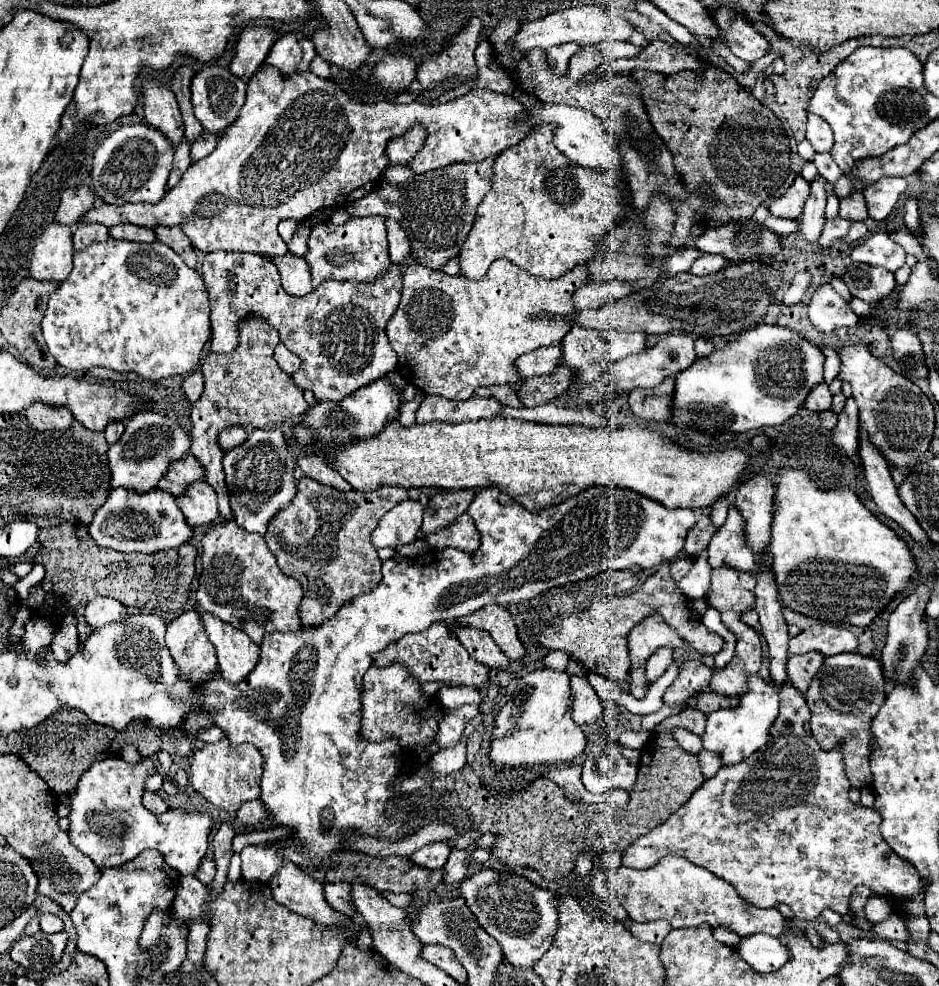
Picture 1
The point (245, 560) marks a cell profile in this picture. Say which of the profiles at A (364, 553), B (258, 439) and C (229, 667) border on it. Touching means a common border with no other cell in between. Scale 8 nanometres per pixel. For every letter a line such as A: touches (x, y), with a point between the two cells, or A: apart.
A: touches (287, 576)
B: touches (245, 529)
C: touches (231, 625)

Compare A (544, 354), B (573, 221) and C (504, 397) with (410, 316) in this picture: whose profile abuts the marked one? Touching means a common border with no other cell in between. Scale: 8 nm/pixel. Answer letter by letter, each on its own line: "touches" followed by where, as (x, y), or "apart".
A: touches (526, 352)
B: touches (519, 268)
C: touches (491, 385)

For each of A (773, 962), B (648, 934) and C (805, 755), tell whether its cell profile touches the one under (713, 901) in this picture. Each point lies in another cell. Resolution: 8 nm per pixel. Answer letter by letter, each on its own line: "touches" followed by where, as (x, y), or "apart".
A: touches (762, 932)
B: touches (652, 920)
C: touches (705, 870)

